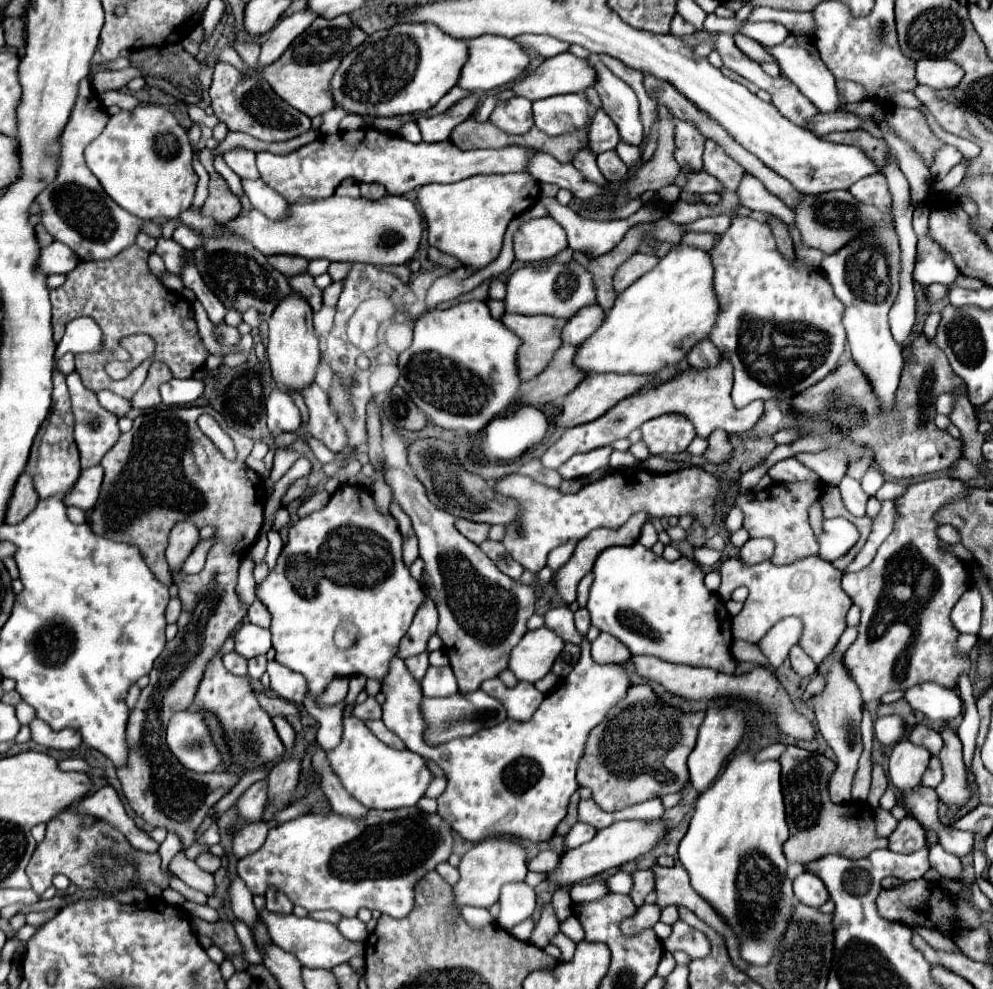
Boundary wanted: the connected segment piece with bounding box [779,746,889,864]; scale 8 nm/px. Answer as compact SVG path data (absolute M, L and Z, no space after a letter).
M787 746L779 758L781 762L781 786L787 808L787 824L791 836L783 844L785 858L789 862L813 862L827 854L839 854L851 860L869 856L875 848L887 848L889 840L875 832L875 812L863 802L835 804L829 798L829 780L835 772L835 762L809 750Z

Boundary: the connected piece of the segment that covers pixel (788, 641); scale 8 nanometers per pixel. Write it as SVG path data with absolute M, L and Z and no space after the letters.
M785 618L779 624L775 624L765 634L765 638L761 638L757 646L777 668L787 658L787 652L797 644L799 636L801 636L801 622L797 618Z

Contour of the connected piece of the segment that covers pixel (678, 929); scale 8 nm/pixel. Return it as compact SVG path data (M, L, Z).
M681 920L677 924L673 924L673 934L663 942L663 946L667 952L683 950L691 958L705 958L711 952L709 938L703 932L691 928L689 924L685 924Z

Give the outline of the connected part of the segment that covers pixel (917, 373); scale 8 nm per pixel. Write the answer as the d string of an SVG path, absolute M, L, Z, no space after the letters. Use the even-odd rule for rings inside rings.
M915 336L913 338L913 342L911 342L911 346L913 346L913 362L911 364L907 364L905 368L903 368L903 374L901 374L901 382L899 382L899 390L897 390L897 404L895 404L895 410L893 410L893 414L891 414L891 418L887 416L887 422L885 420L881 420L881 416L877 416L877 400L873 400L873 392L869 392L869 382L865 380L865 376L861 376L861 370L853 364L853 362L847 362L847 364L843 364L841 368L837 368L837 370L833 370L825 380L821 380L821 382L817 382L817 384L813 384L813 388L807 388L805 392L801 392L797 398L793 398L793 402L791 402L791 408L793 410L797 410L797 412L809 412L809 414L815 414L819 420L827 420L827 422L831 422L833 426L839 426L841 430L843 430L843 434L845 436L849 436L851 440L855 440L857 444L867 444L867 446L871 446L873 448L873 452L875 452L875 462L879 464L879 468L881 468L881 472L883 474L889 474L889 476L893 476L893 478L897 478L897 480L903 480L903 478L917 478L917 476L925 476L925 474L933 474L933 472L941 472L941 470L947 470L957 458L961 458L961 440L955 440L955 438L951 438L947 432L943 432L943 430L939 430L939 428L935 428L935 422L933 422L933 418L935 418L935 396L939 396L941 392L949 392L949 388L953 388L953 384L961 384L961 388L963 388L963 382L961 382L961 378L957 376L957 374L953 374L953 370L949 368L949 362L945 360L945 354L931 342L931 340L927 340L925 336Z

